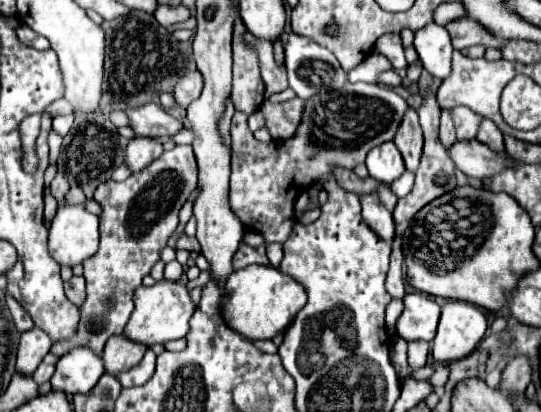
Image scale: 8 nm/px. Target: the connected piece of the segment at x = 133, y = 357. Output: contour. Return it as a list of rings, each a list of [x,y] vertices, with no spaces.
[[[123,334],[113,336],[107,340],[103,350],[103,366],[107,374],[121,374],[125,370],[131,370],[137,366],[145,354],[147,346],[127,340]]]

